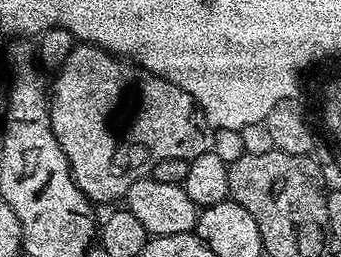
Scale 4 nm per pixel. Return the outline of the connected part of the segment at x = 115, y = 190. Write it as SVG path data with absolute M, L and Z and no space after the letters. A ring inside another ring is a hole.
M80 43L66 53L59 69L54 85L50 87L49 117L51 127L58 143L69 162L72 177L78 188L94 202L108 203L121 200L130 184L149 176L153 161L144 161L144 165L136 165L136 157L132 157L132 149L136 149L136 141L132 141L132 125L136 125L136 113L140 113L140 105L136 105L136 89L144 93L144 85L152 81L154 75L135 62L119 58L108 50L96 45Z

